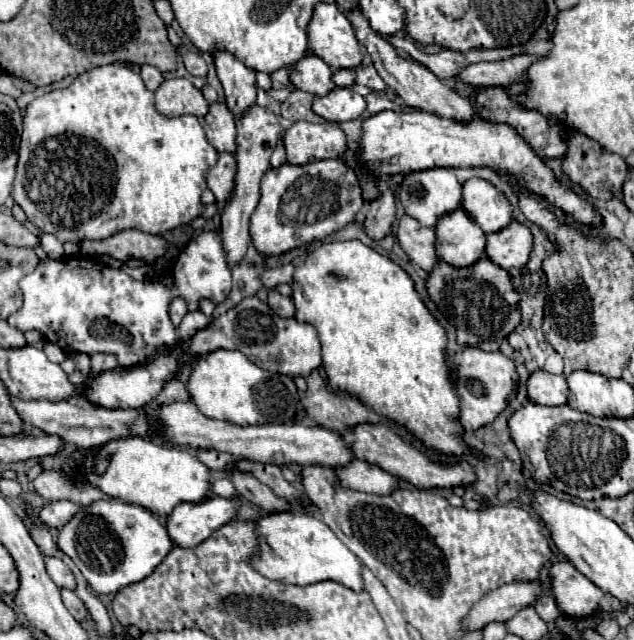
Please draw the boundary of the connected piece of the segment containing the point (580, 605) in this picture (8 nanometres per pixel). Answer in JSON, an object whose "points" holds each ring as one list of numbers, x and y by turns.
{"points":[[569,561,553,563,549,568,551,594,559,609,574,619,588,617,599,608,605,592,591,584]]}

